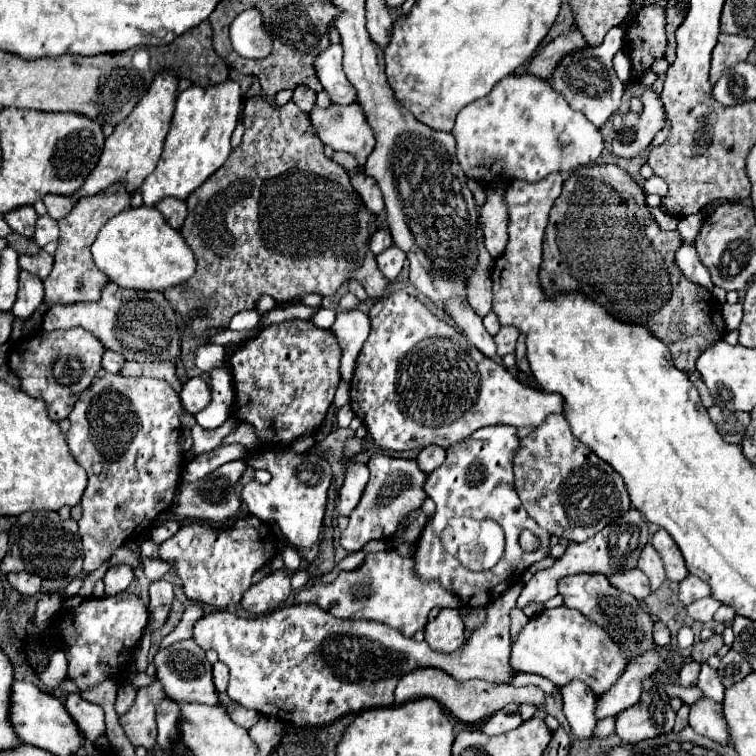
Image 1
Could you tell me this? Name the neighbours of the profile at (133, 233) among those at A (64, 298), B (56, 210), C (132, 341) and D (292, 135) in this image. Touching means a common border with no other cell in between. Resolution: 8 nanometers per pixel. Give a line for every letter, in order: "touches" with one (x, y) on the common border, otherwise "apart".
A: touches (95, 239)
B: apart
C: touches (134, 288)
D: touches (193, 258)

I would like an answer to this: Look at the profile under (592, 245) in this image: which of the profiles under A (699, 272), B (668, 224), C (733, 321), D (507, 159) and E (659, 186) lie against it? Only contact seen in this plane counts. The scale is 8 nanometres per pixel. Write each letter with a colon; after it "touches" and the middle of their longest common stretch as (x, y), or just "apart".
A: touches (683, 273)
B: touches (657, 223)
C: touches (723, 318)
D: touches (584, 165)
E: touches (641, 189)

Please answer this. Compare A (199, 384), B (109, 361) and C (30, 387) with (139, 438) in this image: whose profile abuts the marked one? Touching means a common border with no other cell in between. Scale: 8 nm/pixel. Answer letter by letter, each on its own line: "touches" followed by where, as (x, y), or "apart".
A: touches (181, 402)
B: touches (109, 371)
C: touches (82, 392)

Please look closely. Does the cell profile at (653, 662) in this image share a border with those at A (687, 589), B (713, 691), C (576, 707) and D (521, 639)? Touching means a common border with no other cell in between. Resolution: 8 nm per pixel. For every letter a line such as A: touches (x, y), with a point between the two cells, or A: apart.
A: apart
B: apart
C: touches (594, 708)
D: touches (614, 682)

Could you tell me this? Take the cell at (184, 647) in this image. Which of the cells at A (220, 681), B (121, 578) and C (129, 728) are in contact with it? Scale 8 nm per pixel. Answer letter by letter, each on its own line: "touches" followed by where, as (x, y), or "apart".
A: touches (213, 682)
B: apart
C: touches (162, 687)

